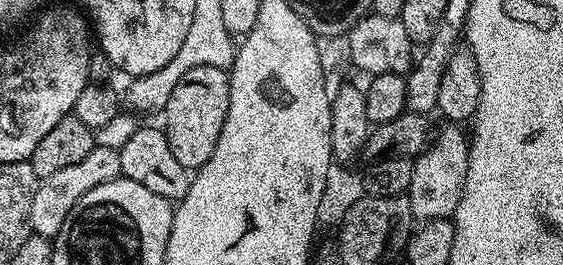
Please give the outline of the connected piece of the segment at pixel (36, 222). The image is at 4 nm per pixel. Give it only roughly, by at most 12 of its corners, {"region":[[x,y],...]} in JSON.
{"region":[[96,145],[39,179],[30,230],[54,240],[70,208],[121,177],[120,152]]}

